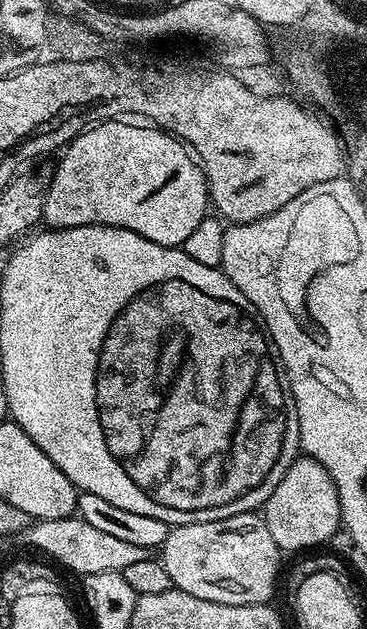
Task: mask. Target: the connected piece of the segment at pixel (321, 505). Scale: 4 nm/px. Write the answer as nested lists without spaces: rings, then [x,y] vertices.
[[[300,456],[296,458],[294,464],[281,476],[281,484],[273,488],[269,500],[261,508],[263,523],[269,528],[269,536],[279,545],[280,551],[303,550],[306,546],[319,546],[322,542],[327,542],[338,530],[341,530],[343,517],[341,516],[341,504],[339,503],[339,493],[329,476],[329,472],[317,460]]]

